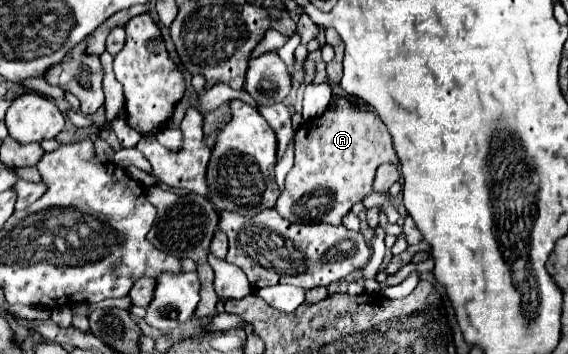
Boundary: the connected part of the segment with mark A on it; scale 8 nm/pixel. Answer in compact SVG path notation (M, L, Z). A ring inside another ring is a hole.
M336 98L336 108L326 110L320 118L304 122L296 132L296 158L294 166L286 176L286 186L276 202L276 210L282 218L298 224L340 224L342 216L350 212L352 204L372 194L372 184L376 176L376 168L384 162L398 164L398 156L392 148L392 138L386 126L374 112L364 112L358 106L350 104L346 98Z

